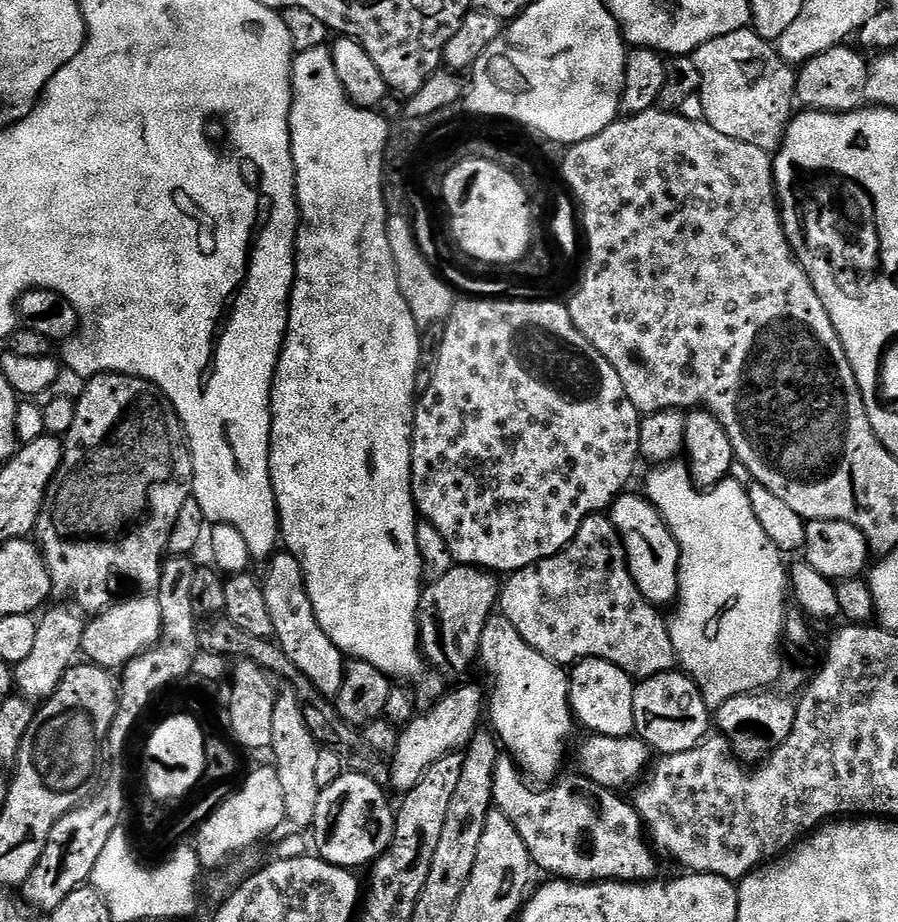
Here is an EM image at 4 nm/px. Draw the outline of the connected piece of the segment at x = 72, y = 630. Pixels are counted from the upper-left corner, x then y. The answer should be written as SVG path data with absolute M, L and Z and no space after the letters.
M52 608L44 617L39 617L34 634L34 650L30 650L30 655L15 665L14 684L19 695L26 700L43 702L50 699L54 690L58 690L64 675L77 663L81 655L80 647L86 620L79 611L68 608Z

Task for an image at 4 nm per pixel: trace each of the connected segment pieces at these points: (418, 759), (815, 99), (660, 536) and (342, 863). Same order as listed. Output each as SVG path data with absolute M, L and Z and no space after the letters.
M464 684L446 693L429 712L423 712L413 716L412 721L400 729L396 753L390 758L390 784L400 794L414 790L414 786L422 782L422 774L426 774L426 770L430 770L438 758L467 748L481 727L480 716L482 720L486 712L486 696L474 685Z
M837 46L810 58L796 72L796 100L813 112L855 112L866 101L869 61L855 47Z
M637 494L616 497L610 509L612 524L620 531L620 540L624 544L624 553L628 559L628 569L634 582L651 604L669 606L677 603L680 595L680 547L674 534L668 529L668 523L657 508L648 501L647 496Z
M345 771L344 775L338 778L338 782L330 782L330 786L321 788L318 810L314 810L314 822L310 829L311 843L316 843L315 855L334 866L349 870L360 870L363 864L368 866L375 862L390 846L396 829L396 812L393 805L392 808L388 805L384 791L381 785L374 783L370 778L349 771Z

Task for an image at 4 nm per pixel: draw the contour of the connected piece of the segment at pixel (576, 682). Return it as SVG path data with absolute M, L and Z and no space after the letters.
M598 658L582 660L571 669L568 681L568 701L577 725L589 733L610 738L622 738L635 733L633 677L628 676L616 664Z

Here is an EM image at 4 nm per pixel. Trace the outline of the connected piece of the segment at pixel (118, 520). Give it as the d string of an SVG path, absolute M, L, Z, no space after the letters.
M104 372L101 376L91 377L85 384L88 385L85 386L84 393L75 401L76 413L73 425L62 436L64 457L44 495L42 510L38 514L34 540L44 556L45 566L48 567L48 577L52 579L52 592L55 595L69 596L73 600L71 603L77 609L88 614L95 614L104 611L105 608L117 603L121 598L155 593L160 584L160 575L164 569L174 522L178 522L178 513L182 511L182 506L186 506L186 502L192 496L192 452L188 449L180 416L157 384L151 384L150 381L137 376L127 376L117 372Z

